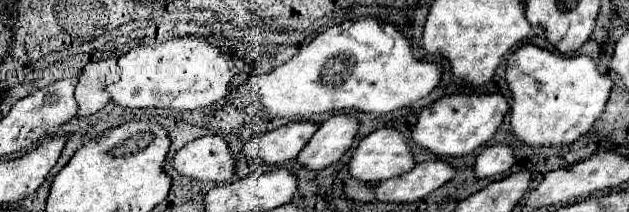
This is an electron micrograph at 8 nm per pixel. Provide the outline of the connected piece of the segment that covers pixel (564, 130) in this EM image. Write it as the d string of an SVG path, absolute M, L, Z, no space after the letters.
M525 44L509 56L505 80L511 92L511 130L519 142L533 148L561 148L585 136L605 112L613 86L611 78L599 74L591 58L567 58L533 44Z

